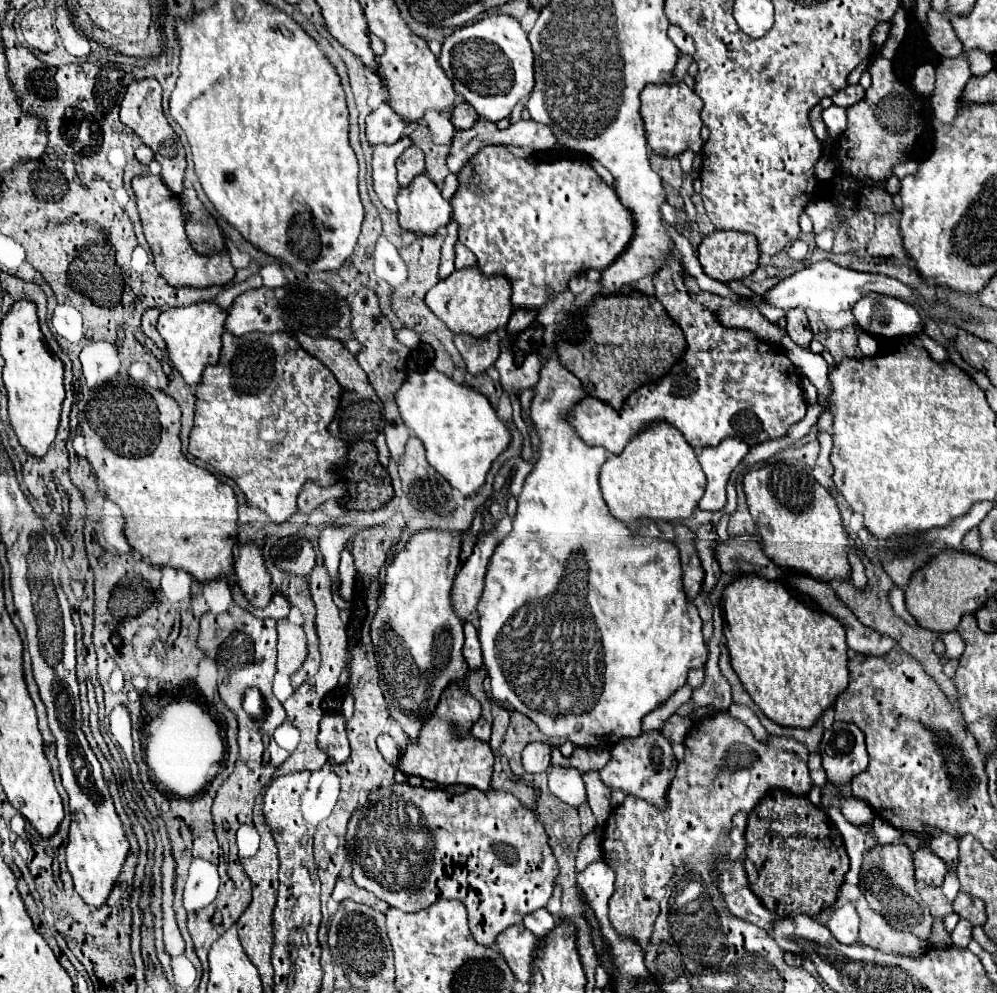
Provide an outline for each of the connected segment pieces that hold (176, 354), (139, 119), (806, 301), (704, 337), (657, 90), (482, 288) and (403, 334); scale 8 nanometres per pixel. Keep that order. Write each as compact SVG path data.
M194 302L190 306L182 308L166 308L158 318L158 332L166 340L168 356L172 366L182 374L188 386L196 386L202 378L202 372L208 364L214 364L220 358L222 348L222 332L224 332L224 320L228 312L222 310L216 302Z
M156 78L138 80L126 88L124 100L120 104L120 120L128 128L132 128L146 146L150 146L154 150L156 160L162 166L164 182L168 182L168 188L172 188L174 194L180 194L184 190L182 182L184 182L184 170L186 170L186 150L162 112L162 86L158 84Z
M830 260L814 262L796 274L780 280L774 290L764 294L764 300L776 308L790 310L790 308L812 308L816 312L830 312L838 314L840 310L852 310L854 304L866 294L866 292L880 292L880 294L892 294L894 298L904 298L904 302L916 306L916 298L908 286L902 282L896 282L894 278L882 276L882 274L866 274L842 268Z
M666 258L666 260L668 262L660 270L656 270L652 280L654 280L654 288L656 288L656 298L662 302L666 312L684 330L688 348L680 360L681 363L678 365L676 363L664 378L648 382L648 384L640 386L638 390L634 390L624 400L624 406L620 410L614 410L610 405L594 396L582 398L580 404L576 404L574 410L570 410L568 424L578 432L578 436L582 440L586 440L586 444L602 446L612 454L624 450L626 442L634 434L638 434L648 424L658 422L658 420L666 420L672 426L676 426L684 434L686 442L696 450L700 450L704 446L716 446L728 436L734 436L734 438L738 436L748 446L756 446L760 442L774 440L774 438L784 438L788 434L788 428L804 418L806 406L808 406L804 400L802 388L800 388L800 376L796 372L796 366L790 362L790 358L786 356L784 350L772 348L770 344L760 340L752 330L726 328L724 324L720 324L718 316L712 310L704 308L702 304L698 304L690 298L690 294L684 286L682 264L678 262L678 258Z
M684 82L678 84L648 84L642 94L642 120L644 120L644 130L646 130L646 138L648 144L652 146L652 150L660 156L678 156L684 150L694 150L700 152L702 150L702 138L700 138L700 128L702 128L702 100L700 96L688 88Z
M478 266L454 270L446 280L440 280L434 288L426 294L428 308L440 316L442 322L454 332L454 334L476 334L484 336L492 330L498 330L506 326L506 322L512 316L512 286L506 276L486 276L480 272Z
M402 328L399 330L396 334L396 338L410 349L414 349L420 344L419 335L409 328Z

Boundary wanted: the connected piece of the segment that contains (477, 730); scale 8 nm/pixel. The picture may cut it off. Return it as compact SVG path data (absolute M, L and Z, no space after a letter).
M480 717L474 724L474 728L472 728L472 734L476 734L482 742L488 742L490 740L490 728L492 726L483 717Z

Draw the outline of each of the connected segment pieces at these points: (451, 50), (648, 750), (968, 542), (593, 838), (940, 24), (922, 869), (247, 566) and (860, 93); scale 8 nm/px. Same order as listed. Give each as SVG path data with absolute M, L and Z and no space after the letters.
M494 14L480 22L454 30L442 44L440 66L452 80L454 90L458 94L462 94L466 98L466 102L470 102L480 116L486 116L494 122L510 116L512 108L520 100L526 100L534 88L534 54L532 54L530 42L528 42L522 26L512 16L506 16L506 14Z
M644 732L640 738L622 740L612 750L610 762L600 770L600 780L612 788L622 790L624 794L634 794L636 798L646 800L658 810L666 810L666 792L670 788L670 780L676 774L676 758L670 742L662 736L662 732Z
M974 528L972 532L968 532L968 534L964 536L962 546L964 546L966 552L972 552L972 554L976 554L976 552L980 550L980 534L978 534L978 528Z
M590 832L588 836L584 836L584 840L580 842L576 853L576 870L584 870L588 864L599 861L603 858L603 849L598 836L594 832Z
M928 10L928 42L940 56L960 56L962 42L956 36L948 14L940 14L936 10Z
M920 846L914 852L914 868L916 868L916 876L922 876L916 880L920 880L924 884L940 886L946 876L944 862L940 862L940 858L928 846Z
M248 540L246 544L240 544L234 570L238 576L238 584L242 592L246 594L246 598L254 606L266 608L272 598L272 590L270 590L272 576L268 574L264 566L264 556L260 548L252 540Z
M856 84L856 86L848 86L848 88L840 90L838 94L834 94L834 96L832 96L832 102L834 102L836 106L848 108L848 106L860 102L860 100L864 98L864 94L866 94L866 90L864 90L860 84Z

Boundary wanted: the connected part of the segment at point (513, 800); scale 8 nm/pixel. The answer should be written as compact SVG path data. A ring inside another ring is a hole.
M392 784L384 794L372 794L364 806L360 806L348 824L346 846L350 850L348 860L352 862L352 878L354 882L372 892L376 898L388 902L390 906L404 912L418 912L432 906L440 898L456 898L452 894L452 886L448 886L448 858L452 862L464 862L460 854L472 854L472 850L480 850L480 902L464 902L468 912L468 926L474 940L482 946L494 946L496 936L508 926L522 924L522 918L542 906L548 904L554 880L558 876L556 856L548 844L548 834L536 818L536 812L524 806L514 794L506 790L478 790L470 788L464 794L450 794L440 788L424 788L424 786L408 786L408 784ZM464 822L508 822L508 854L492 854L488 850L488 842L480 838L472 838L468 842L468 830L464 830Z

